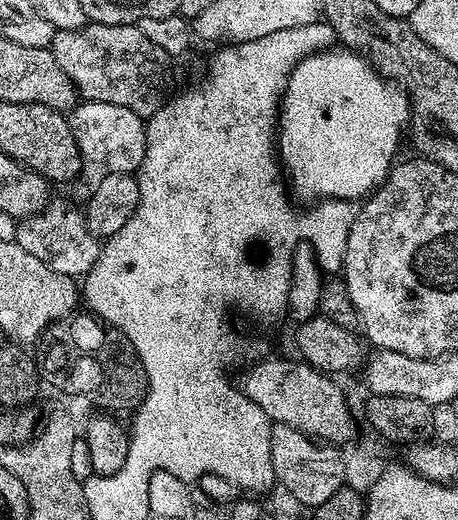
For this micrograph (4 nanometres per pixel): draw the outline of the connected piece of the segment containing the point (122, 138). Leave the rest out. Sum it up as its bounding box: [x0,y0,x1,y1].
[67,101,147,175]

